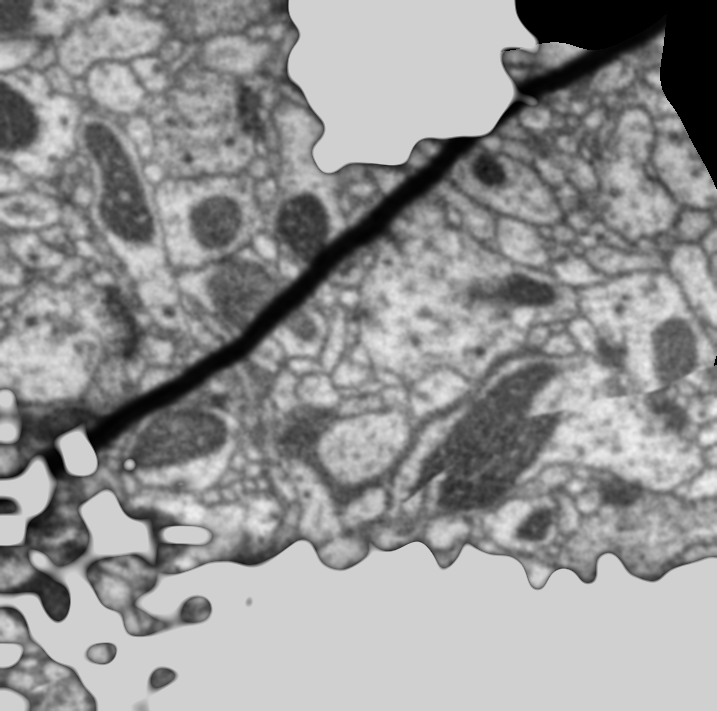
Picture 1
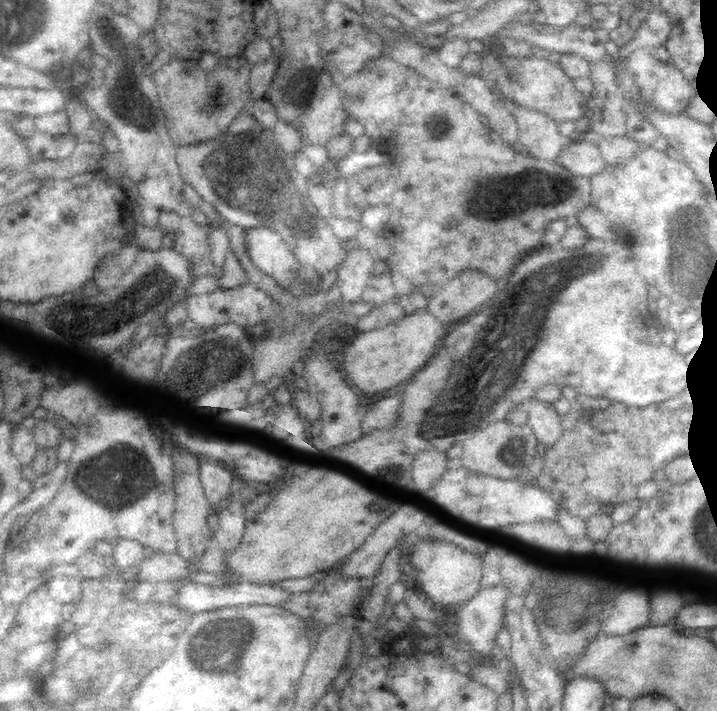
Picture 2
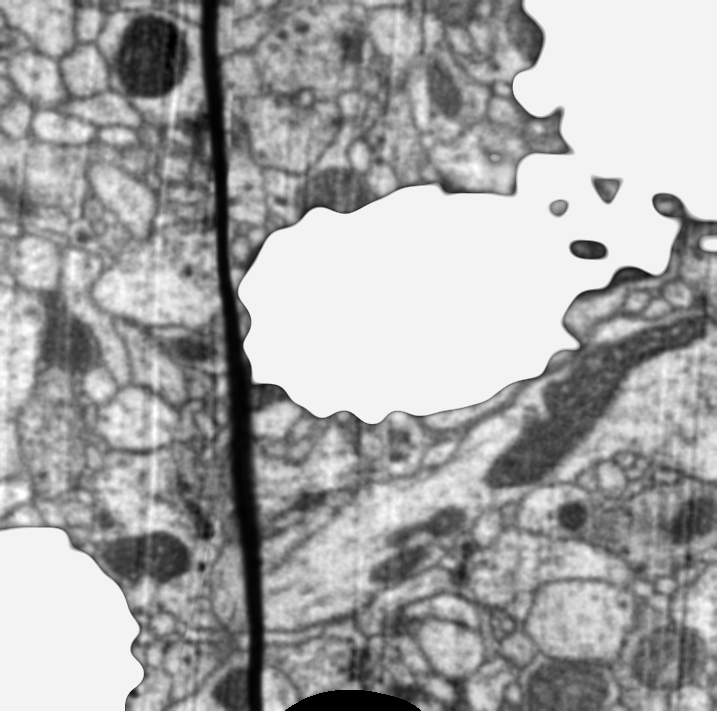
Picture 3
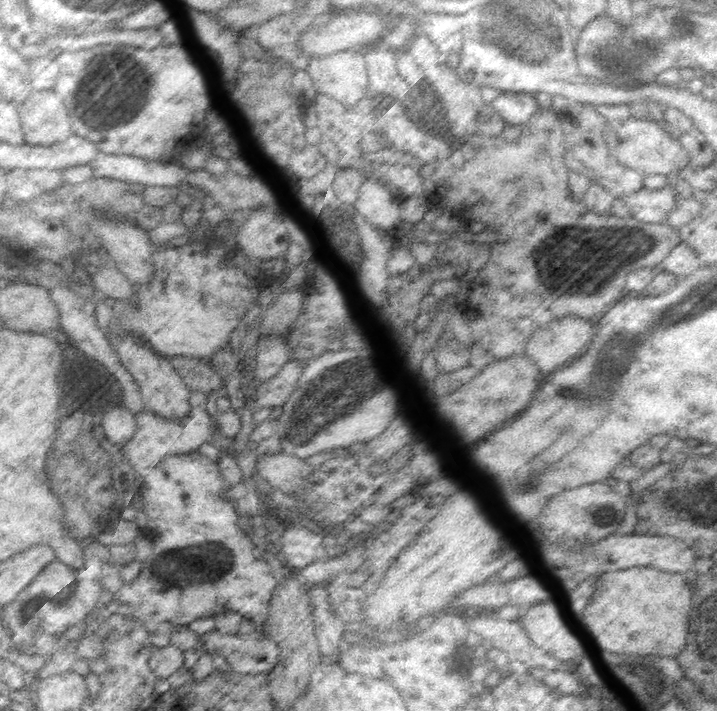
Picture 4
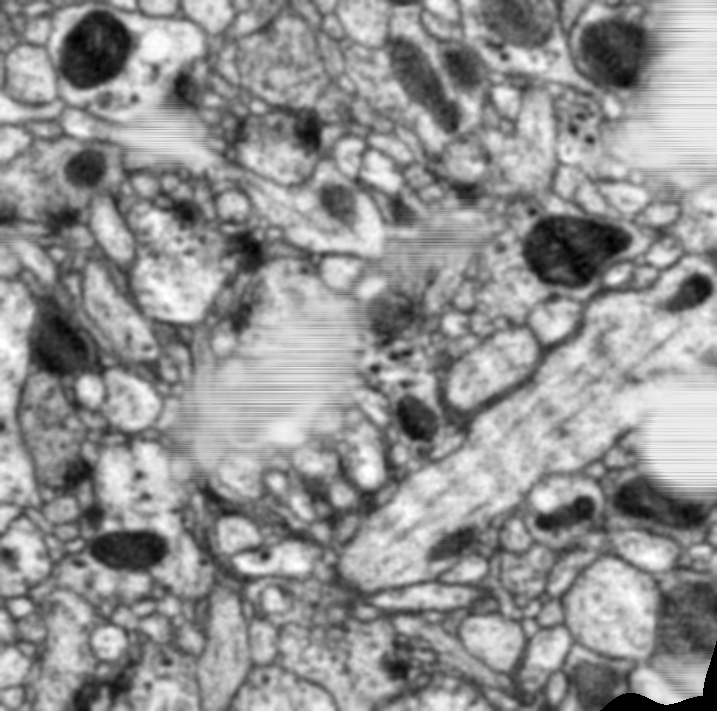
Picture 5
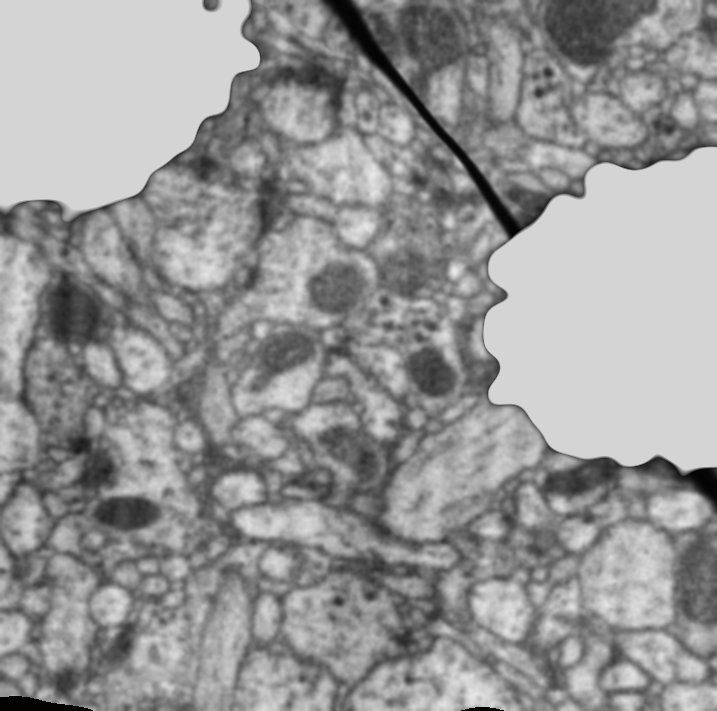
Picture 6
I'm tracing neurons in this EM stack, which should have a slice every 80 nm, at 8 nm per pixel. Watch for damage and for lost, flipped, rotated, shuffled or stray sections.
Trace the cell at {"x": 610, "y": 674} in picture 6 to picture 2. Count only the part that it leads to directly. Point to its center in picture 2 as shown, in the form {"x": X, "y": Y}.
{"x": 630, "y": 611}

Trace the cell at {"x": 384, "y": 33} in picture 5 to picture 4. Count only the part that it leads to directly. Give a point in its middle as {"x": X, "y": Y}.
{"x": 342, "y": 75}

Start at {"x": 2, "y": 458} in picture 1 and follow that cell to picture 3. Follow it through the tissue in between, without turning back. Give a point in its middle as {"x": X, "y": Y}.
{"x": 98, "y": 384}

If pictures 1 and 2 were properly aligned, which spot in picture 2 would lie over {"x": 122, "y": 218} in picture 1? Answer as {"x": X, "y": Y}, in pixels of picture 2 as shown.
{"x": 125, "y": 103}

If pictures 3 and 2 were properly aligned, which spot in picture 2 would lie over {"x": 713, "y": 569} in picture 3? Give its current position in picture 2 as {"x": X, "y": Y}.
{"x": 651, "y": 503}

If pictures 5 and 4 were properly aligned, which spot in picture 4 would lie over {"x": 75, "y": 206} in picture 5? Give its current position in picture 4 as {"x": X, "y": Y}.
{"x": 100, "y": 247}

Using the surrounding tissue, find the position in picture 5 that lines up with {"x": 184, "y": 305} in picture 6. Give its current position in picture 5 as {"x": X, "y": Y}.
{"x": 176, "y": 344}

